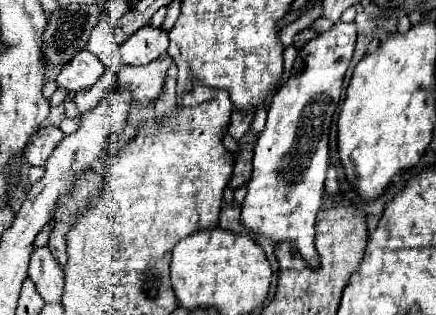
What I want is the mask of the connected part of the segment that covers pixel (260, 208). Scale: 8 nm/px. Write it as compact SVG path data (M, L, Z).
M336 23L330 31L304 45L300 51L304 71L288 79L268 109L266 127L254 149L252 179L246 185L248 193L242 203L240 221L248 231L270 237L274 243L294 241L312 269L318 269L314 227L328 169L328 135L354 45L356 23Z

